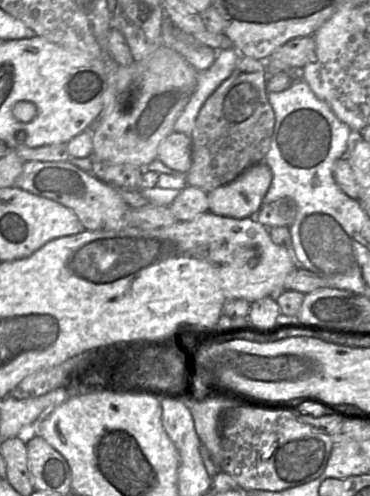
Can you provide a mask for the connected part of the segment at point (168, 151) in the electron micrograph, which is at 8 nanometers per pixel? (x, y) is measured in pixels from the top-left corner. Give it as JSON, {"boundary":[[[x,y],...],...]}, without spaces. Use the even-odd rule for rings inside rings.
{"boundary":[[[173,131],[158,146],[157,158],[167,167],[187,174],[191,168],[192,140]]]}

